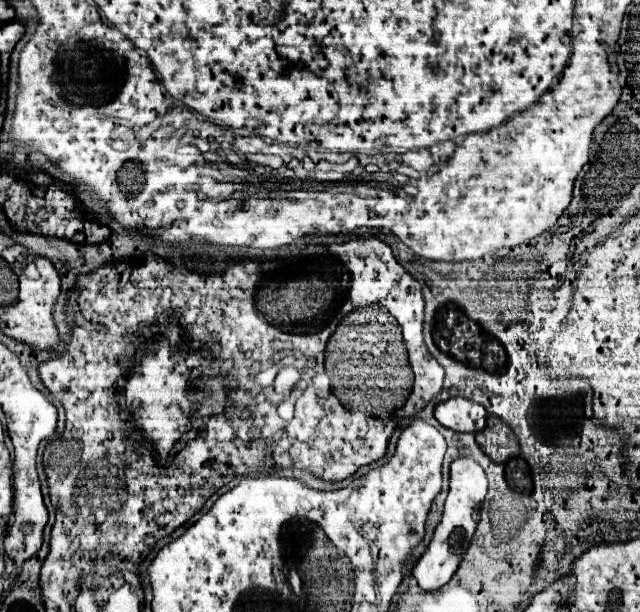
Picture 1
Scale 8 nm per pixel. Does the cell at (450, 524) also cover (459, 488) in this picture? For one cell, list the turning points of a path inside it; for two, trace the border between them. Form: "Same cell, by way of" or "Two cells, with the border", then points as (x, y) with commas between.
Same cell, by way of (462, 505)

